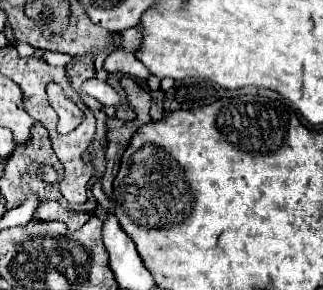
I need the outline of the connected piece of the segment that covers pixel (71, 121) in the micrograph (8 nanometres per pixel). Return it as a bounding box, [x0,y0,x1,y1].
[47,83,83,133]

